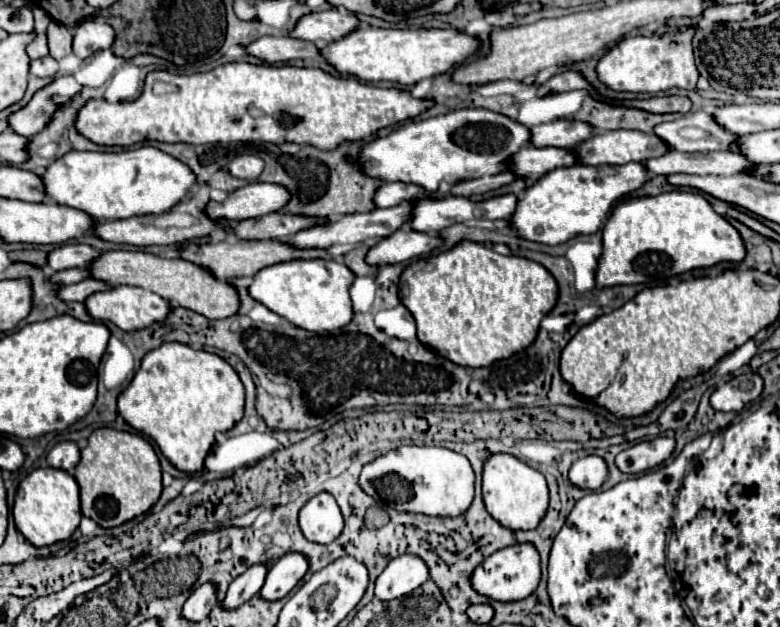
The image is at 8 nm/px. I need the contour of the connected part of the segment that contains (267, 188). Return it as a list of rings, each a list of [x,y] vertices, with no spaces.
[[[251,182],[245,188],[239,188],[231,194],[231,198],[227,202],[209,202],[207,206],[207,214],[213,220],[231,220],[231,222],[241,222],[247,218],[259,218],[271,212],[279,212],[283,206],[287,206],[287,202],[291,200],[291,192],[285,186],[279,184],[271,184],[271,182]]]

